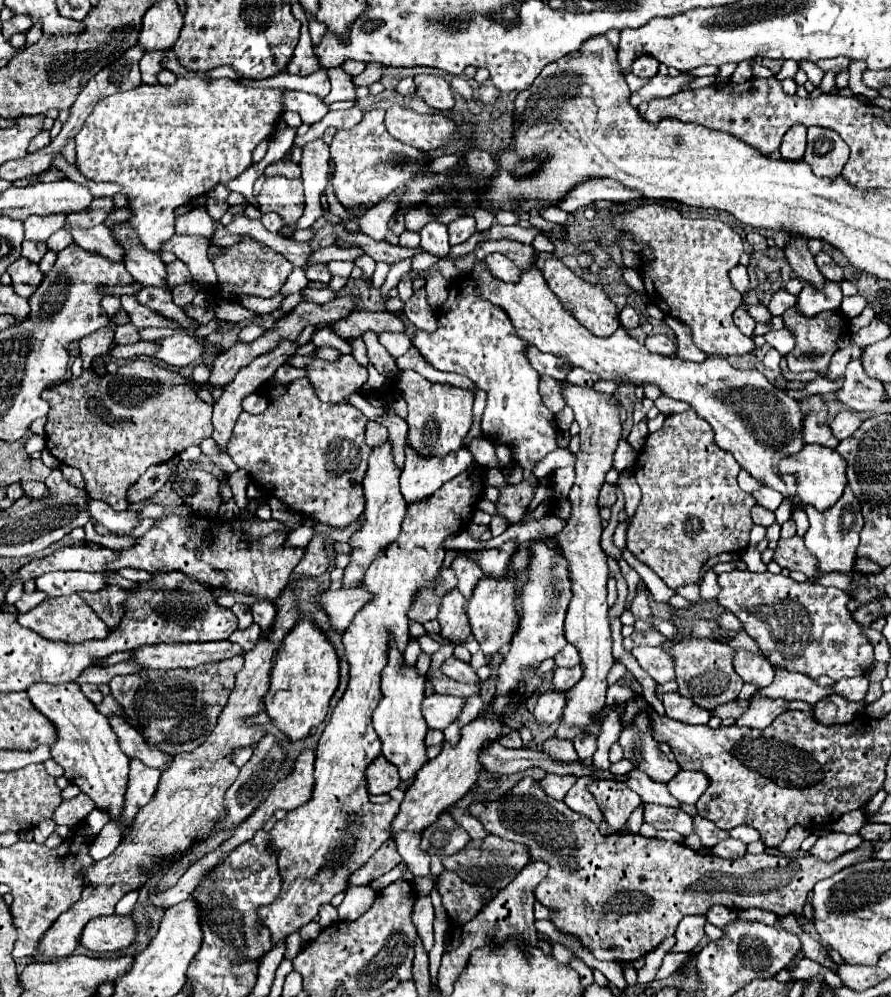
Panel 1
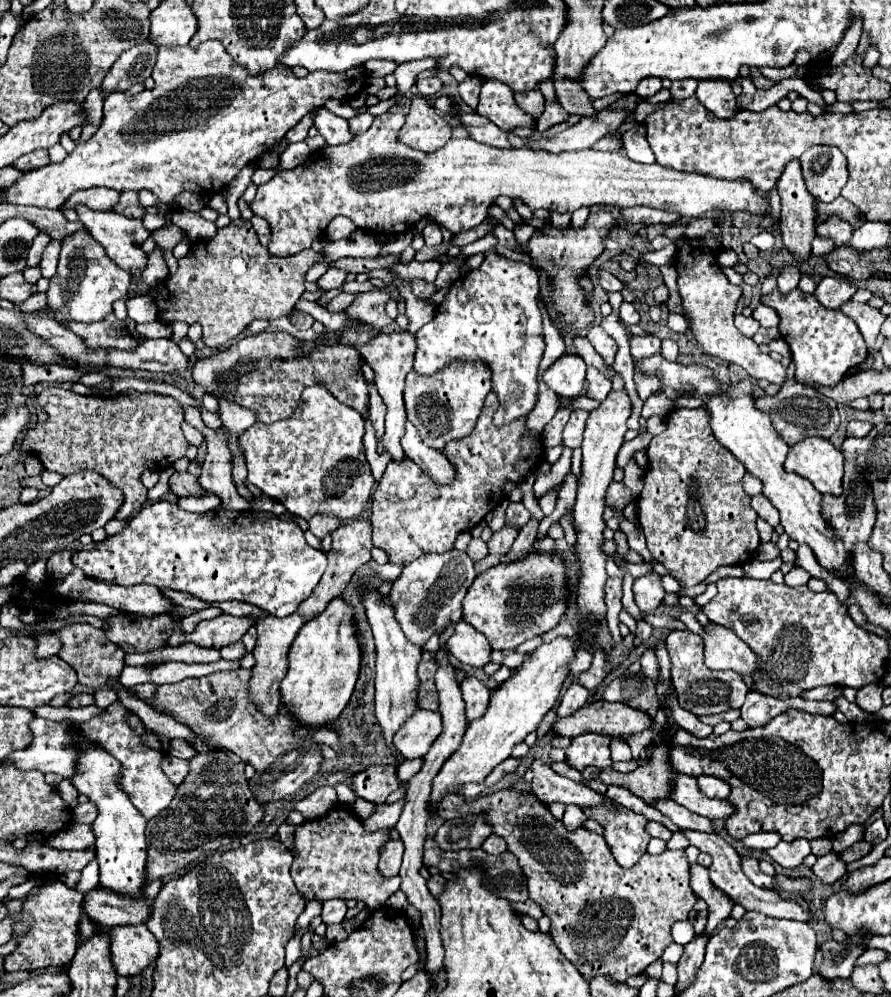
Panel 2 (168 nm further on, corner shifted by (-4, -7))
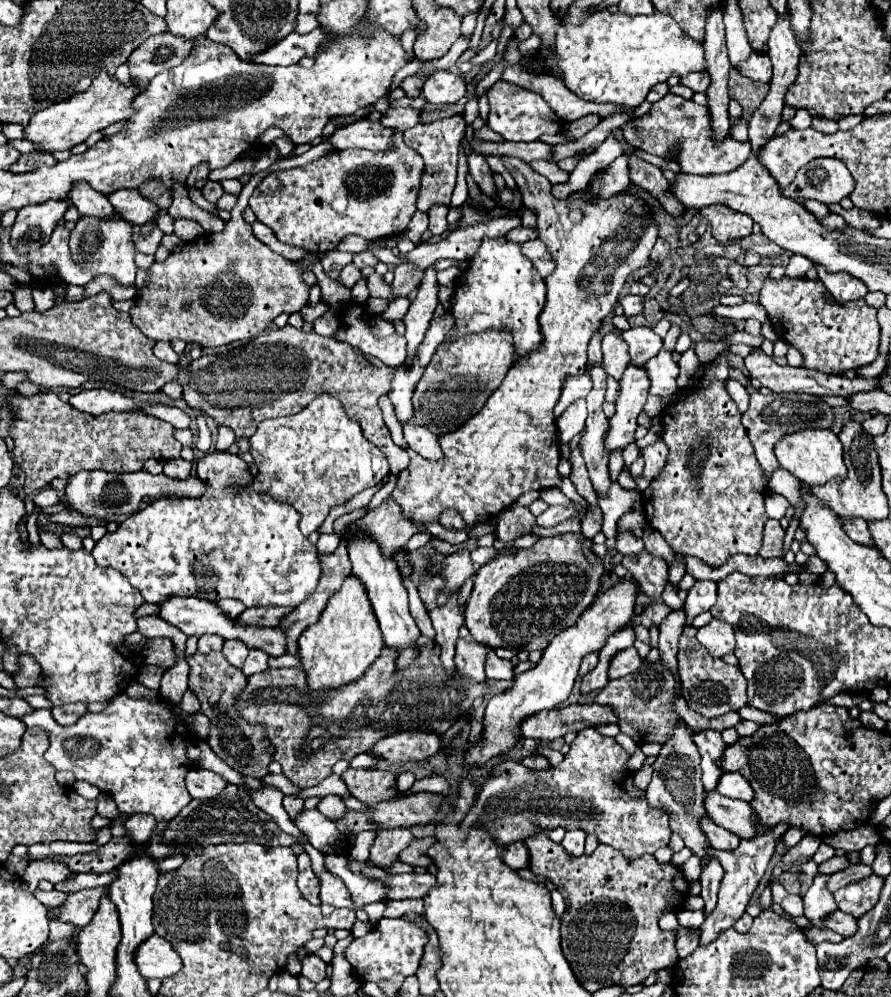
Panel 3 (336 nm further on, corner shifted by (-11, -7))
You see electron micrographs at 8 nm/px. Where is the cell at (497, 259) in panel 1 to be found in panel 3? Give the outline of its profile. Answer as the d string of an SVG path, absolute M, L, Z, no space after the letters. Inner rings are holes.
M484 238L464 276L456 284L454 296L456 304L450 312L456 318L456 328L452 328L448 338L480 334L488 328L504 328L514 334L518 358L540 348L542 334L538 316L544 308L546 284L536 268L532 268L532 262L520 252L520 244L504 238Z

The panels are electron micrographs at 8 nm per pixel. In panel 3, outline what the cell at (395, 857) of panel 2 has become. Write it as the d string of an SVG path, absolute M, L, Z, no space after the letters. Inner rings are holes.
M408 828L376 830L376 840L370 848L370 860L376 866L392 866L398 862L398 852L404 850L414 840Z

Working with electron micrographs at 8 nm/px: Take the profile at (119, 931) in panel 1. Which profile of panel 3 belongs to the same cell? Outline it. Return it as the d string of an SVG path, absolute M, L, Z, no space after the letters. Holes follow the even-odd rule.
M158 934L150 936L146 942L140 944L136 952L136 966L140 974L150 980L150 978L168 978L174 976L182 968L182 960L178 952L168 944L168 940L160 938Z

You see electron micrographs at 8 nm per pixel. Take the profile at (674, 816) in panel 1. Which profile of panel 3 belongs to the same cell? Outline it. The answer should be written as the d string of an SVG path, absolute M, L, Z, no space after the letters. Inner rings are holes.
M834 912L832 916L828 916L828 920L826 920L826 926L828 928L832 928L834 932L838 932L838 934L842 934L844 938L848 938L848 936L854 936L856 934L856 920L852 918L852 916L848 916L846 912Z

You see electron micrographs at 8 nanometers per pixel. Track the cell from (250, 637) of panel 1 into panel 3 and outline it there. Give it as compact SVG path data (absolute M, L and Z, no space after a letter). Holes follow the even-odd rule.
M226 640L222 652L224 652L226 660L228 660L232 666L236 666L236 668L242 668L242 666L244 666L244 660L246 660L246 656L248 656L248 648L246 648L242 642L238 642L238 640Z

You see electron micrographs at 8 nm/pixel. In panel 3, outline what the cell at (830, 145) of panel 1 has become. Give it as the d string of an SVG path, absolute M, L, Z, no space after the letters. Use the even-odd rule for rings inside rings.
M816 158L798 170L788 188L782 190L786 198L814 198L822 204L836 204L850 196L854 178L844 162L836 158Z

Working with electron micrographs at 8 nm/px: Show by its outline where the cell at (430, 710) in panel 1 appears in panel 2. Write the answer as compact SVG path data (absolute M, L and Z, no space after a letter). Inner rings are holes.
M419 710L395 734L393 744L405 758L425 756L425 752L431 748L431 744L441 734L441 728L443 728L443 722L441 722L439 710L437 712Z

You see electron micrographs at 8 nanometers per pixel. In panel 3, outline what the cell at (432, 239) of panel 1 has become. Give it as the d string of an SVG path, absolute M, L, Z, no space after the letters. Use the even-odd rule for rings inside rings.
M432 206L428 210L428 216L430 216L430 226L428 228L434 236L440 236L446 230L446 226L448 226L446 214L448 214L448 206Z

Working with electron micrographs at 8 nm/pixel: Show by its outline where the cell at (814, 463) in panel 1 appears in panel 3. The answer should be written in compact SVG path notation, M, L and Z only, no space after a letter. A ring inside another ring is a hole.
M800 430L786 434L776 446L774 452L782 468L792 472L804 486L826 484L830 480L842 480L846 476L846 464L842 460L842 444L832 430Z

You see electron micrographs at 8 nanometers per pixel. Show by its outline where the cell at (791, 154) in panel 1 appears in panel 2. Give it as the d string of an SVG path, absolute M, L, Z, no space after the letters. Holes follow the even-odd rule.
M789 160L785 166L785 172L781 174L777 182L777 192L781 196L781 218L779 218L779 230L783 238L783 246L791 252L791 256L797 262L805 262L811 256L811 242L815 238L815 206L813 206L813 196L809 196L805 188L805 180L801 176L801 162L799 160Z

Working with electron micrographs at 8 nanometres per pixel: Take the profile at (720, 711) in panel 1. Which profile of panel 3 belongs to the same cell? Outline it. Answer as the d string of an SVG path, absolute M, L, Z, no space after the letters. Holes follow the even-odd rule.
M642 662L642 666L618 680L610 680L594 698L596 704L602 706L612 706L618 718L618 728L628 734L638 746L646 744L646 742L658 742L664 744L670 736L672 730L676 728L678 722L682 722L690 732L702 732L702 730L718 730L722 732L724 728L730 728L732 724L728 722L726 716L718 716L718 718L704 718L698 712L690 710L686 700L676 694L676 678L660 664L652 664L652 662Z

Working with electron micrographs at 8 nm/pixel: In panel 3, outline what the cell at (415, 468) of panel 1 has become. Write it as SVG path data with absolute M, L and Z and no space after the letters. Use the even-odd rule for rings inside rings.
M408 422L402 426L404 426L404 438L414 452L424 456L426 460L440 460L442 458L438 436L434 436L432 432L428 432L428 428L424 428L420 424Z

